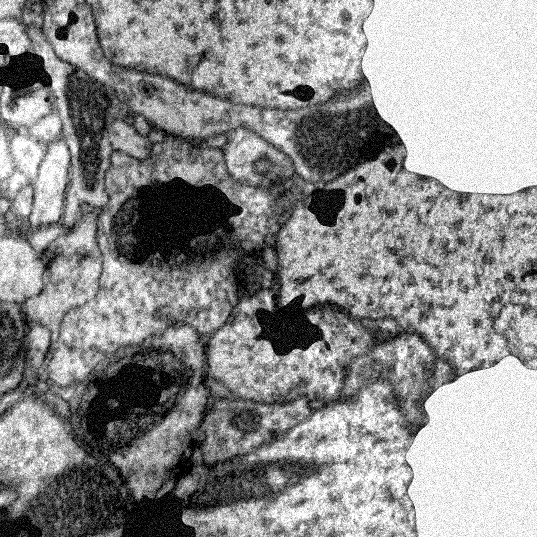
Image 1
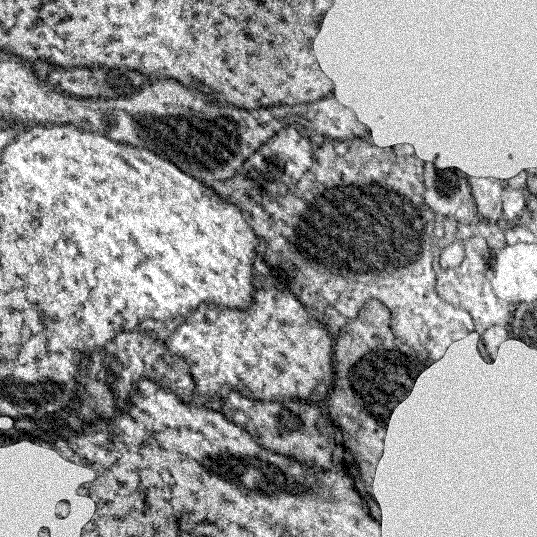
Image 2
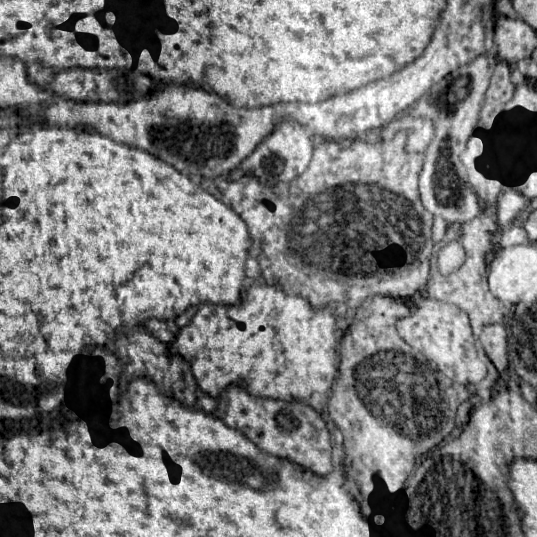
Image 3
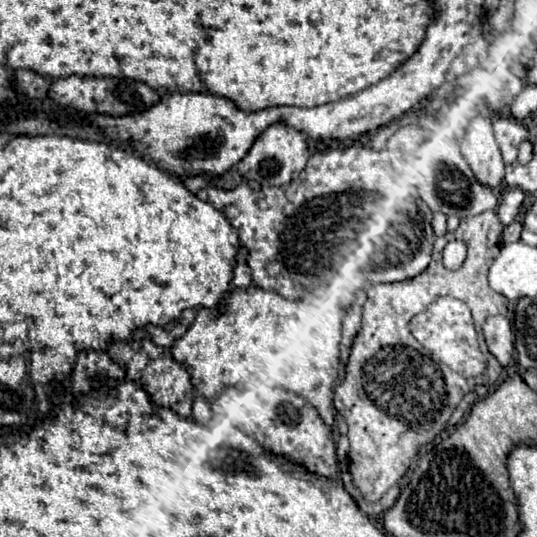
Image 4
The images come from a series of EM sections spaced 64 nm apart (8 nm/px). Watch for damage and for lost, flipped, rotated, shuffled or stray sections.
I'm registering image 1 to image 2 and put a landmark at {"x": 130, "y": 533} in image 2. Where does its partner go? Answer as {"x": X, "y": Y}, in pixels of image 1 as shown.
{"x": 406, "y": 533}

